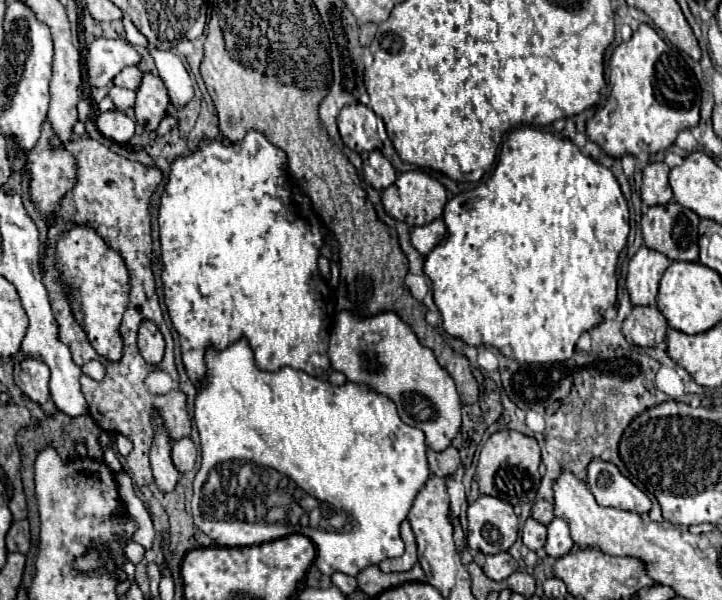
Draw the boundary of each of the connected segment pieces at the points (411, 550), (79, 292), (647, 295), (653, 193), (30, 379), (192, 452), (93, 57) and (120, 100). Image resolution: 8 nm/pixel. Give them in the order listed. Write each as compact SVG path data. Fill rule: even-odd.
M407 520L401 522L401 538L405 542L405 554L399 558L393 558L393 560L383 560L379 564L379 568L383 572L407 572L417 562L417 542L415 542L411 524Z
M73 224L61 232L53 248L55 268L59 270L59 282L67 284L67 300L71 304L73 318L85 330L95 352L109 362L119 362L123 356L121 320L129 306L129 272L121 252L113 250L89 224Z
M641 246L629 260L627 290L633 304L655 306L657 288L663 272L669 266L669 258L647 246Z
M651 162L643 168L641 198L647 206L667 204L673 198L667 176L669 176L669 166L665 162Z
M23 358L13 370L15 384L37 404L45 404L49 398L49 368L45 362L35 358Z
M181 438L173 444L173 450L171 450L171 458L173 458L173 464L175 468L185 474L189 472L193 466L195 466L195 458L197 458L197 448L193 444L191 438Z
M97 38L89 44L87 70L93 86L107 86L125 66L139 66L141 54L125 40Z
M109 92L111 100L115 102L115 108L125 112L127 108L133 108L135 104L135 92Z

